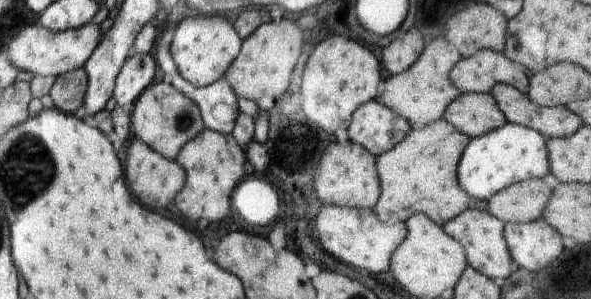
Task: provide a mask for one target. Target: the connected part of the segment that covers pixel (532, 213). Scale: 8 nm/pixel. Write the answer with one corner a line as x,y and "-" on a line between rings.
543,178
519,181
507,186
507,188
503,188
497,194
491,195
488,200
489,212
504,223
535,222
542,218
545,204
548,203
552,194
553,190

